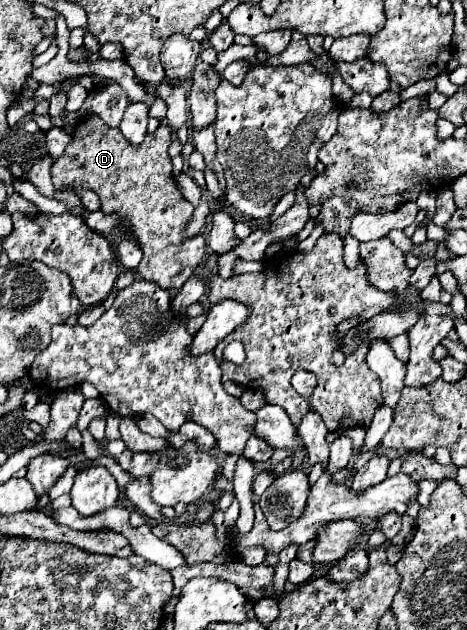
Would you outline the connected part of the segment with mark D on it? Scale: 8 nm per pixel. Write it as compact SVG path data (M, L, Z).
M84 117L76 125L72 137L74 139L68 143L66 151L50 167L54 189L78 187L96 191L100 197L100 211L106 215L118 215L124 221L108 235L112 249L120 245L124 233L132 235L144 253L138 265L138 275L162 289L180 289L202 263L206 255L206 239L202 235L196 235L190 241L182 239L182 229L194 207L180 195L172 177L172 163L168 157L172 129L162 123L154 133L146 135L140 147L136 147L128 143L118 129L100 123L98 117Z

